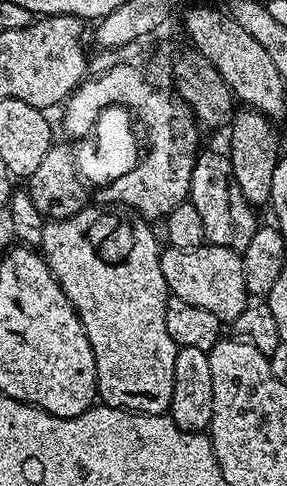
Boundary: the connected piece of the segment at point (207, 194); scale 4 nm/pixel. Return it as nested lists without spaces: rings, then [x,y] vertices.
[[[210,150],[199,153],[192,172],[189,202],[196,204],[200,212],[200,221],[204,223],[206,241],[211,246],[228,248],[242,252],[248,248],[252,236],[255,236],[260,225],[255,207],[244,200],[244,192],[240,192],[234,183],[234,173],[229,157],[225,153],[217,154]]]

